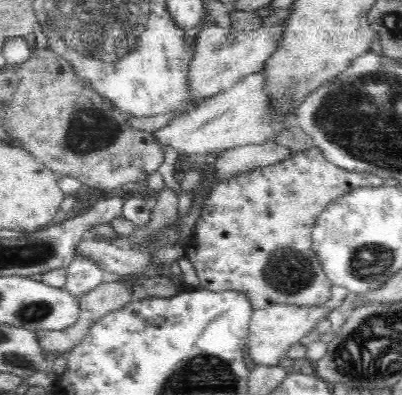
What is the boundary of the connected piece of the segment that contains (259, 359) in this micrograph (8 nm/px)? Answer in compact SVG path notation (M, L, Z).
M332 286L332 298L322 306L296 306L295 304L275 304L266 308L253 310L249 324L248 356L256 365L274 366L287 356L288 349L304 338L308 332L316 328L320 320L324 320L337 306L340 306L350 291L341 286Z

